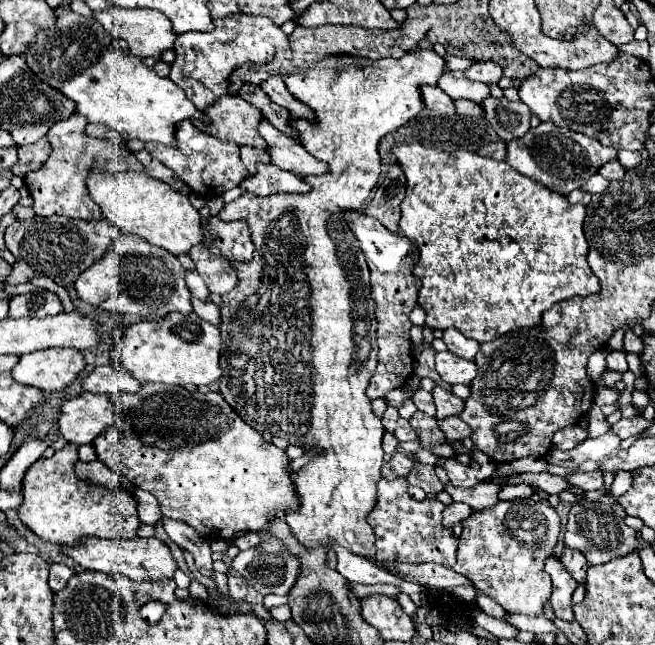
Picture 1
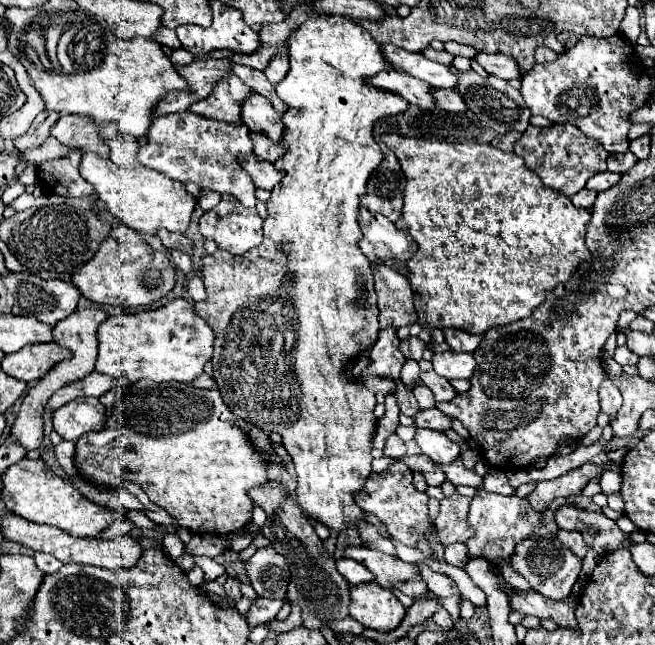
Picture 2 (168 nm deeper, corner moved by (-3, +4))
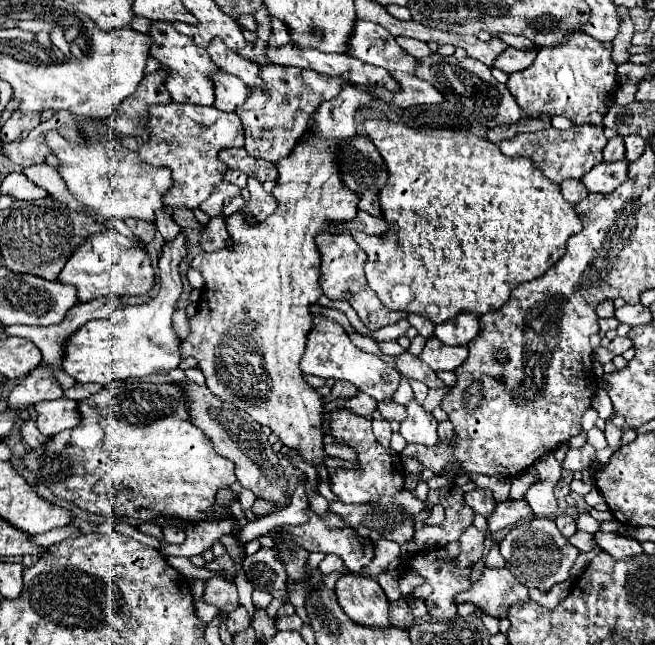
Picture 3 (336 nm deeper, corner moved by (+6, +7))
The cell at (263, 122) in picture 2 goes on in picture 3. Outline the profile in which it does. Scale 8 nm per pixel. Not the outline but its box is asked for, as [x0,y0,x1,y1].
[210,71,248,111]

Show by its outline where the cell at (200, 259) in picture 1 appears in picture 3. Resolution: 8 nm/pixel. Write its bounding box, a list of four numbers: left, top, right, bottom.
[136,223,156,243]

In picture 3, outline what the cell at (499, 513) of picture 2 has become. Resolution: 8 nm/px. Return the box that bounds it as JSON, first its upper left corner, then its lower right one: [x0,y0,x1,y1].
[464,489,494,515]

